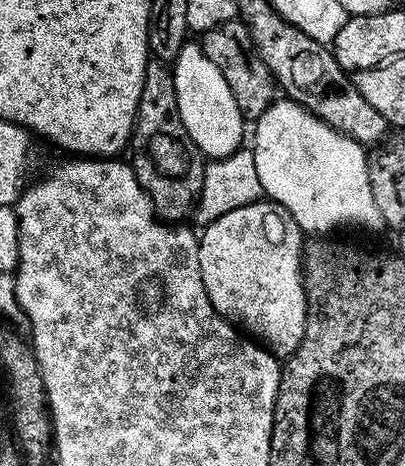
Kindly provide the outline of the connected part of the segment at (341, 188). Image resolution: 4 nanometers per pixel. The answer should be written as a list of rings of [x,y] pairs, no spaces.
[[[287,97],[277,98],[254,120],[256,136],[250,150],[254,157],[254,169],[258,169],[261,192],[271,202],[282,205],[294,217],[300,230],[312,237],[324,237],[335,227],[384,227],[374,205],[374,193],[370,189],[368,155],[357,139],[335,131],[326,121],[306,110],[301,103]]]

